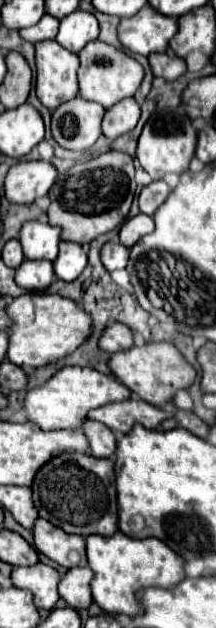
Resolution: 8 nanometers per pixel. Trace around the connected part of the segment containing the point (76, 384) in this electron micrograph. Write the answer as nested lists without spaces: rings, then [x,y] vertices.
[[[64,366],[54,376],[50,376],[44,384],[28,390],[24,398],[26,418],[40,426],[42,430],[60,430],[60,428],[78,428],[82,420],[86,420],[86,412],[90,408],[98,408],[102,404],[110,404],[114,400],[124,400],[130,396],[130,390],[120,384],[116,378],[100,374],[92,368],[80,366]]]

